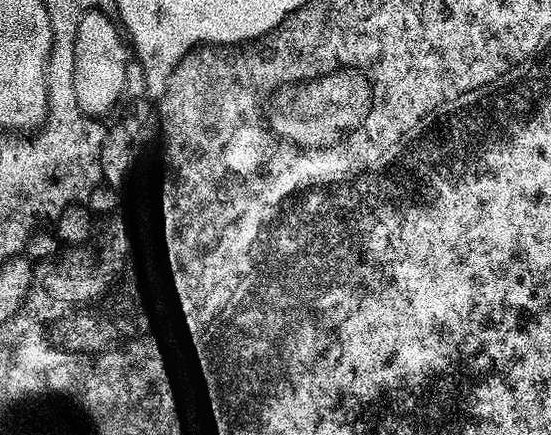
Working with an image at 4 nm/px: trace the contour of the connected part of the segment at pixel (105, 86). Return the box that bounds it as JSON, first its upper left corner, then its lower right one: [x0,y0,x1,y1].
[70,16,131,118]

